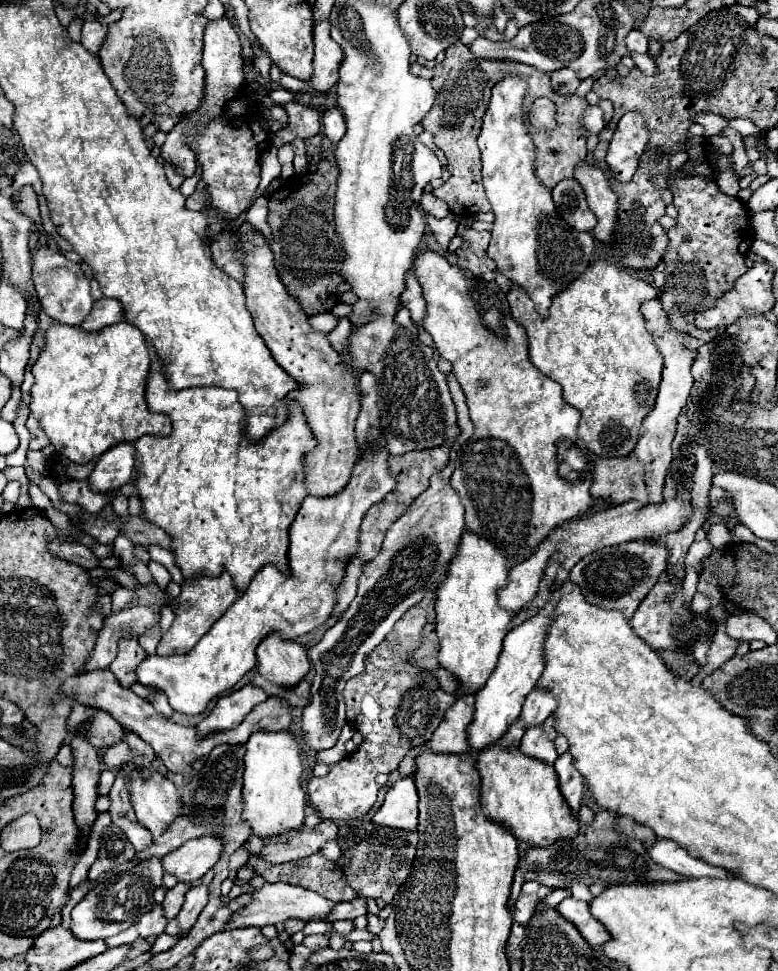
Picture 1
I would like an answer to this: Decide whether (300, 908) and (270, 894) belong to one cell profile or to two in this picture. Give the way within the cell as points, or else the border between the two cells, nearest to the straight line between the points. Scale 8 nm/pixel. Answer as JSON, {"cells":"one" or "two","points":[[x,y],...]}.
{"cells":"one","points":[[297,908]]}

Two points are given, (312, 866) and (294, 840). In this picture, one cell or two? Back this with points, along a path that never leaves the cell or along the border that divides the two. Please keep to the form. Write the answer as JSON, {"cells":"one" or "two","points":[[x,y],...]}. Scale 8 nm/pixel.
{"cells":"two","points":[[250,854],[265,858],[270,864],[281,864],[296,861],[303,857],[307,858],[321,852]]}

